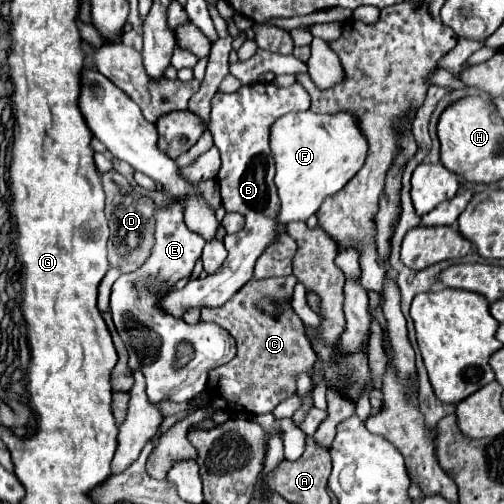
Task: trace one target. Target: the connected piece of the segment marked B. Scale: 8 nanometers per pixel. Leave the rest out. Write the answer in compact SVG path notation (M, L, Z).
M256 82L242 86L234 94L216 94L212 98L210 132L214 136L214 146L220 150L222 158L222 166L216 176L222 190L222 206L226 212L242 214L246 218L246 228L224 238L228 258L218 272L206 278L196 278L182 290L172 290L162 300L162 308L166 308L168 314L182 316L182 310L190 306L222 306L252 278L254 262L280 232L278 224L274 222L274 214L278 212L278 194L274 186L274 160L268 146L268 128L286 112L304 112L308 108L310 96L300 84L278 88L270 82Z

